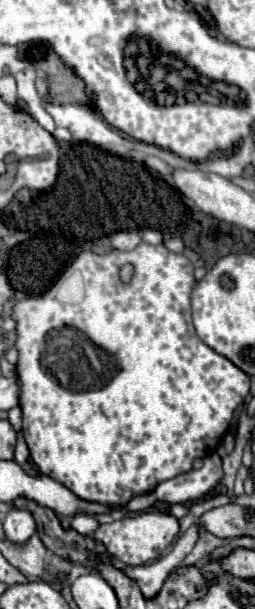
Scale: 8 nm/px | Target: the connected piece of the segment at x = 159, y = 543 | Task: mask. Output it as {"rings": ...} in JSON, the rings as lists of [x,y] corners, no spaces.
{"rings":[[[138,513],[132,517],[124,517],[120,521],[114,521],[110,525],[100,525],[98,531],[94,531],[94,539],[104,543],[108,553],[120,559],[126,565],[144,565],[146,561],[152,561],[160,557],[168,547],[174,543],[174,539],[180,533],[180,523],[174,515],[170,513]]]}

